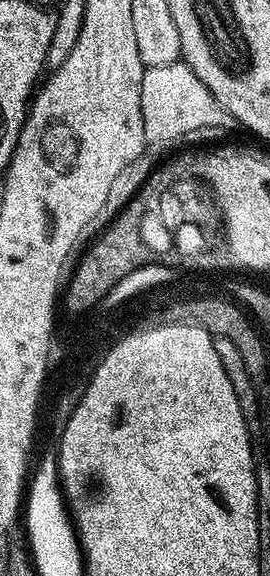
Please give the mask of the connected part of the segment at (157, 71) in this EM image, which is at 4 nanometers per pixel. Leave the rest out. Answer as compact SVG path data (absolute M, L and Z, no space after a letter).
M185 62L168 66L152 66L143 71L140 86L140 110L144 114L144 134L147 141L159 140L162 144L168 143L169 140L178 140L181 136L190 136L193 132L200 131L201 128L222 128L232 120L230 113L224 110L224 106L220 106L220 102L216 102L208 86L204 86L200 78L196 78L196 74Z

